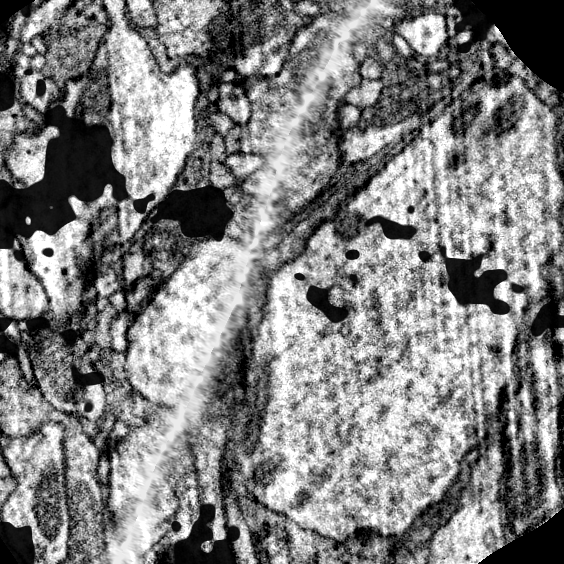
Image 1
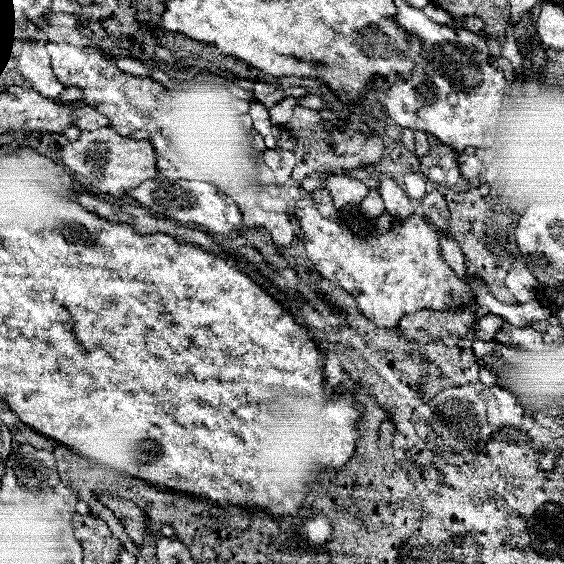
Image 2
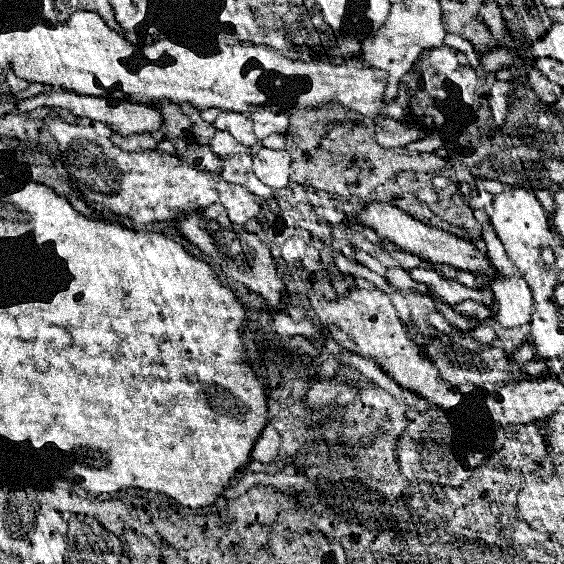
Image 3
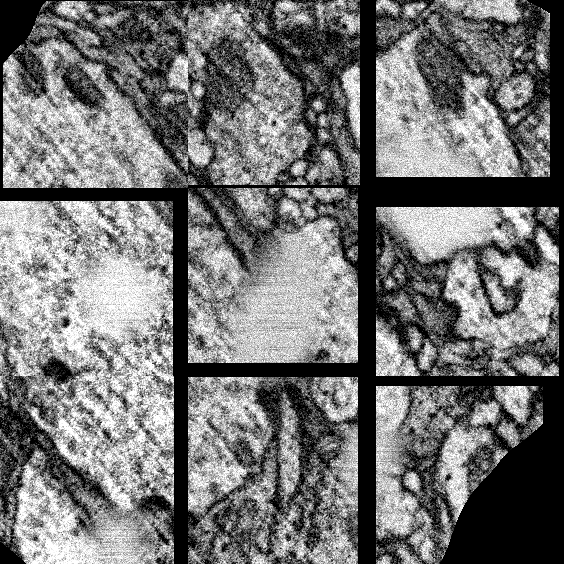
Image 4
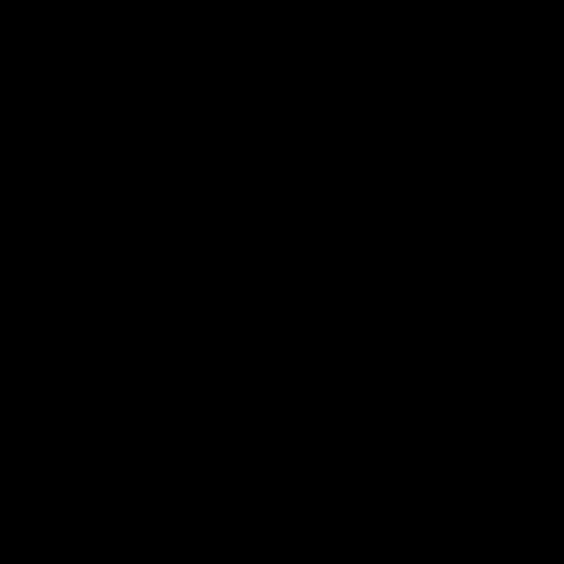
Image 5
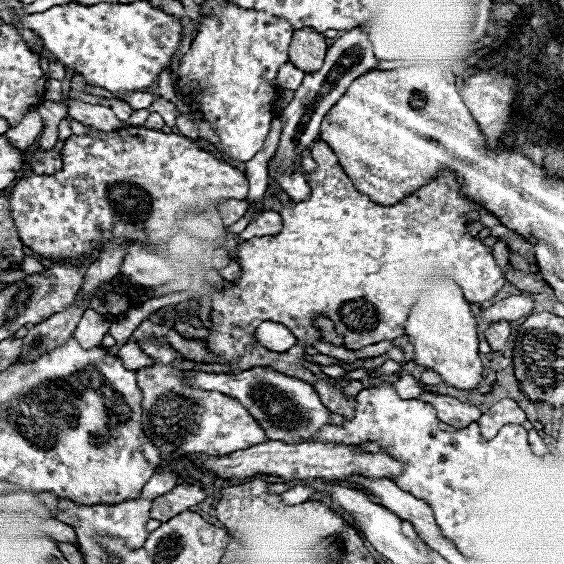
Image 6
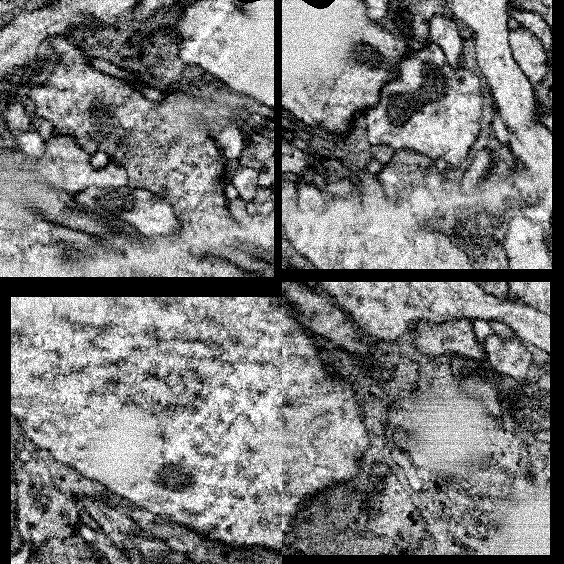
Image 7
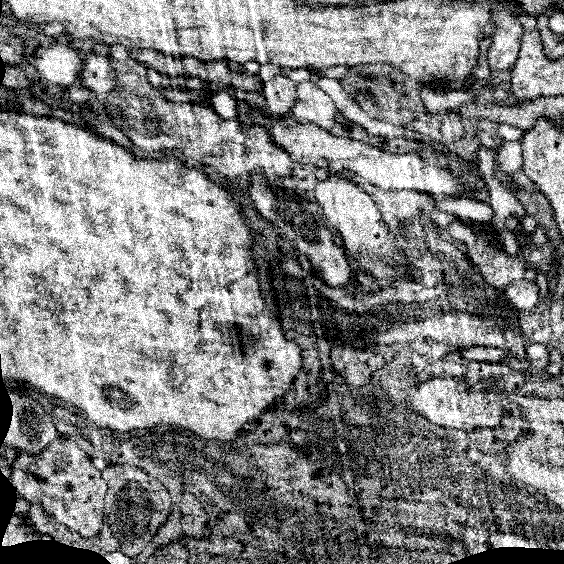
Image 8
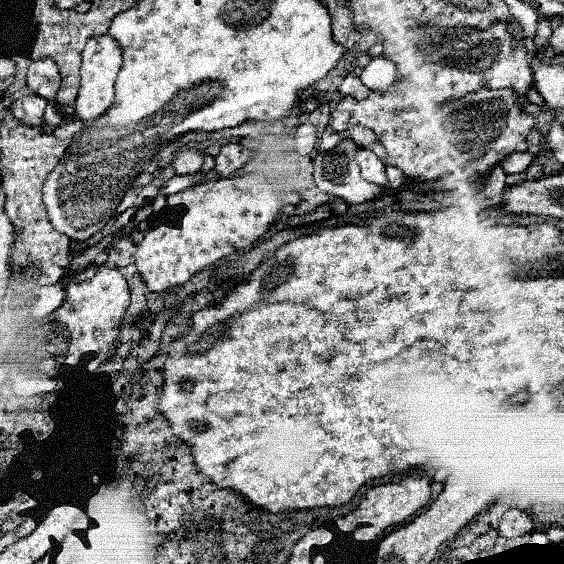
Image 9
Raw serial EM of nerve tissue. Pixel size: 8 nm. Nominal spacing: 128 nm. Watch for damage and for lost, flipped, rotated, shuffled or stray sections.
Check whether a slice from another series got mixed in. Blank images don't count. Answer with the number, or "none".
6

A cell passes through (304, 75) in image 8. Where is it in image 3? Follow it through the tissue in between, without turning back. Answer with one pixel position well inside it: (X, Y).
(240, 126)

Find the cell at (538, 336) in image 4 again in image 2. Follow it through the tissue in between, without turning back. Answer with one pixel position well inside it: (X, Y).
(421, 103)

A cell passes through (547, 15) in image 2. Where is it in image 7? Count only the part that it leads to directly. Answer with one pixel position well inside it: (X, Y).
(529, 50)

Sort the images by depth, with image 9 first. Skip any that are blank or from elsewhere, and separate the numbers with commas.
9, 1, 4, 7, 2, 3, 8

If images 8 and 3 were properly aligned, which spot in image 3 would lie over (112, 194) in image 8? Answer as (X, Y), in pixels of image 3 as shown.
(69, 247)

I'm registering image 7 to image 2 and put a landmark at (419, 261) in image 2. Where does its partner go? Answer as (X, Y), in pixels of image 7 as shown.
(407, 263)

